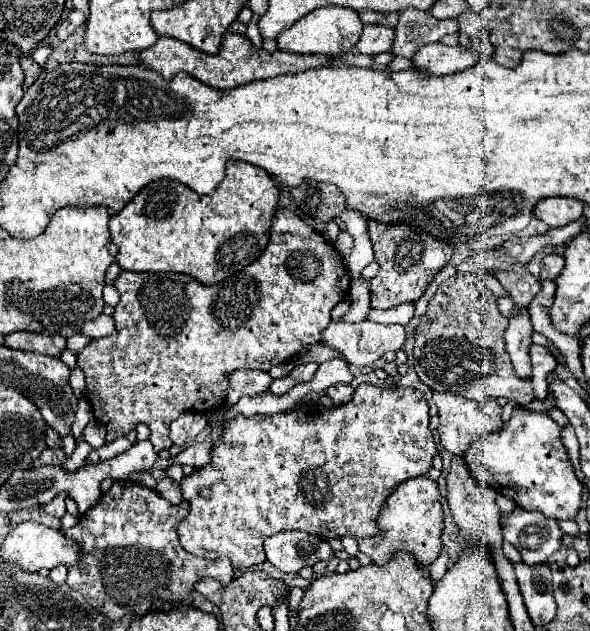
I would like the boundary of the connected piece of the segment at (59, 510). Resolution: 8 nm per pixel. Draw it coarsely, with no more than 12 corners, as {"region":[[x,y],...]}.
{"region":[[66,493],[56,495],[43,511],[63,517],[66,513]]}

